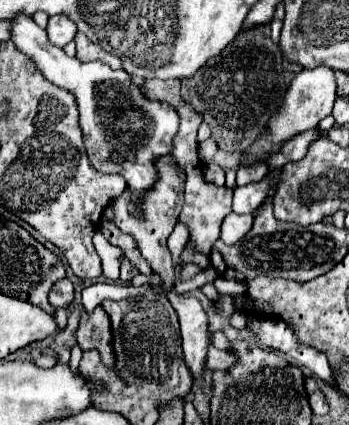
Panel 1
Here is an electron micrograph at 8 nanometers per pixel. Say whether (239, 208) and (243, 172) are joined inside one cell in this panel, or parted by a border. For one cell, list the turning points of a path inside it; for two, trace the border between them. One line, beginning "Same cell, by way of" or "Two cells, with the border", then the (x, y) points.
Two cells, with the border (237, 186), (246, 186), (251, 183), (260, 182), (267, 176), (267, 174), (271, 170)

